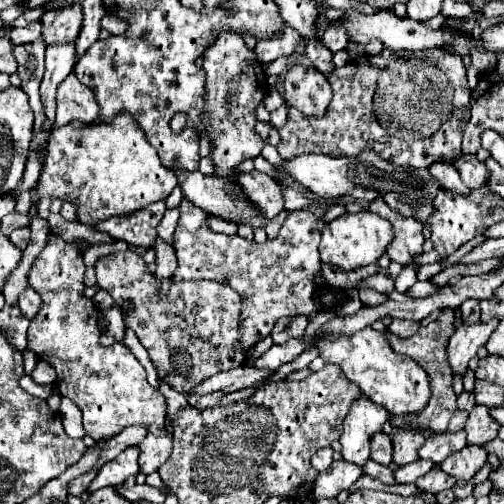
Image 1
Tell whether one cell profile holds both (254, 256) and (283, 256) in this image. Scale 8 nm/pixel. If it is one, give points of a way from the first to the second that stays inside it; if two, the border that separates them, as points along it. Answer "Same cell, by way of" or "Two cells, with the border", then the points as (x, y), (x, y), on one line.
Same cell, by way of (269, 247)

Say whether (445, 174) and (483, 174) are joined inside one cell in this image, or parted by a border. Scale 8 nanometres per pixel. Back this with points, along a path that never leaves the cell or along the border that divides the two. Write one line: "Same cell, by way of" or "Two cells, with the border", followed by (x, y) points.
Two cells, with the border (453, 165), (456, 167), (456, 170), (458, 170), (458, 172), (460, 173), (462, 182), (465, 183), (466, 186), (469, 186), (471, 190)

